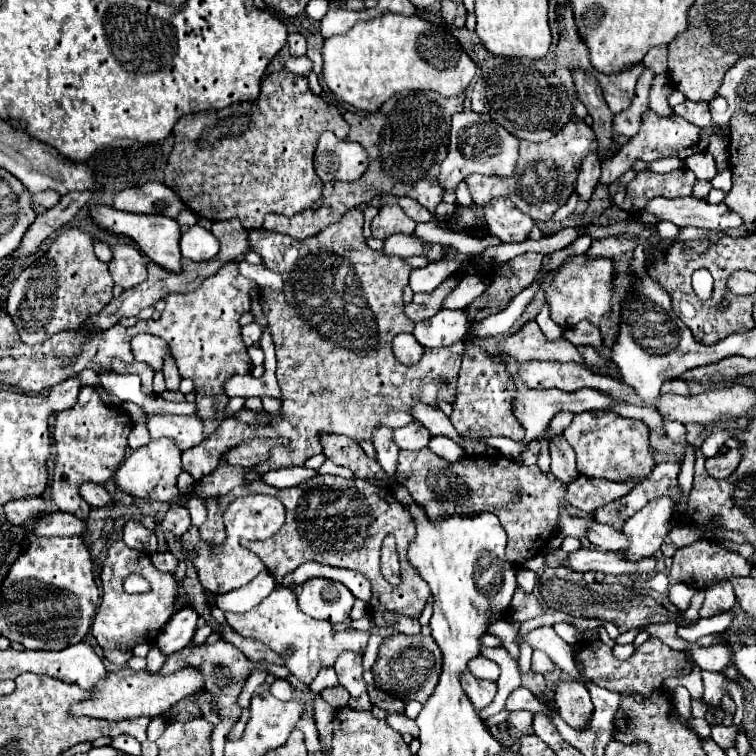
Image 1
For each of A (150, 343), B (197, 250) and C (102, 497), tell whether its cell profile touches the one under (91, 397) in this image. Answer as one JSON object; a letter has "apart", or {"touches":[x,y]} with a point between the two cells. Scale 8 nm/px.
{"A":"apart","B":"apart","C":{"touches":[81,496]}}

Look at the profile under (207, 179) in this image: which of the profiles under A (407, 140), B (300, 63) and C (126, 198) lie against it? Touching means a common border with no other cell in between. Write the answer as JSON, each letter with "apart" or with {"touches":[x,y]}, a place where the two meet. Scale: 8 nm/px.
{"A":{"touches":[296,213]},"B":{"touches":[295,73]},"C":{"touches":[177,194]}}

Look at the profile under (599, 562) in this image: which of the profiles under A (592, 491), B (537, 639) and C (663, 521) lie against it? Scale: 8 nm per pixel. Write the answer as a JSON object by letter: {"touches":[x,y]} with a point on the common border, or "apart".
{"A":"apart","B":"apart","C":{"touches":[635,558]}}

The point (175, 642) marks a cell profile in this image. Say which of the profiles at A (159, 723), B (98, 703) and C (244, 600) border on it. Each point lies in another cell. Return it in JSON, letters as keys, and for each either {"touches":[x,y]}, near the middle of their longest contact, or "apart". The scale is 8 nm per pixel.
{"A":"apart","B":"apart","C":"apart"}

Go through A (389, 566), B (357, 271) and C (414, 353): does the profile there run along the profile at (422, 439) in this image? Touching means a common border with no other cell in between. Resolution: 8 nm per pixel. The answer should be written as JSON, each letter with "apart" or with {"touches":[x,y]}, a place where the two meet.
{"A":"apart","B":{"touches":[404,425]},"C":"apart"}

